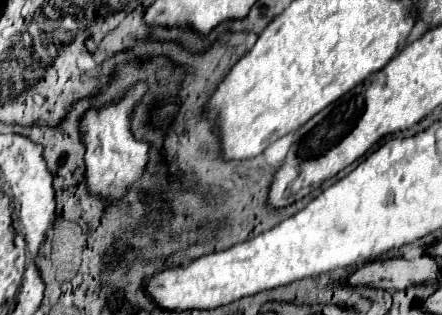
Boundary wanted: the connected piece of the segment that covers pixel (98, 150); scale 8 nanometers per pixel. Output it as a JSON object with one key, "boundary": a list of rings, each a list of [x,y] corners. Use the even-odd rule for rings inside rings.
{"boundary":[[[137,84],[129,96],[119,102],[117,106],[109,106],[103,110],[89,110],[85,118],[81,120],[81,130],[83,130],[83,142],[85,142],[85,160],[87,160],[87,182],[89,182],[89,192],[93,196],[113,196],[119,198],[125,192],[125,186],[141,178],[145,172],[145,162],[147,162],[147,146],[137,140],[133,140],[133,134],[129,130],[129,116],[131,110],[137,102],[137,98],[143,96],[147,90],[145,84]]]}

